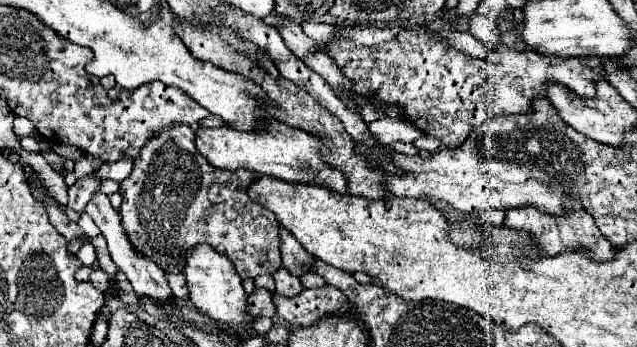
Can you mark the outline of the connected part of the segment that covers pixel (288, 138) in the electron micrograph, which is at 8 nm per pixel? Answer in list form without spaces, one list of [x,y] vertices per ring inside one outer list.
[[[270,120],[266,130],[260,130],[260,132],[238,132],[228,126],[198,128],[196,130],[196,148],[216,168],[224,168],[224,170],[248,168],[258,174],[268,174],[268,176],[280,178],[290,184],[296,184],[296,182],[308,184],[310,182],[310,184],[320,184],[320,186],[332,188],[340,194],[346,194],[344,174],[336,168],[330,168],[320,156],[320,148],[322,148],[320,138],[316,138],[304,130],[298,130],[298,128],[290,128],[278,120]]]

